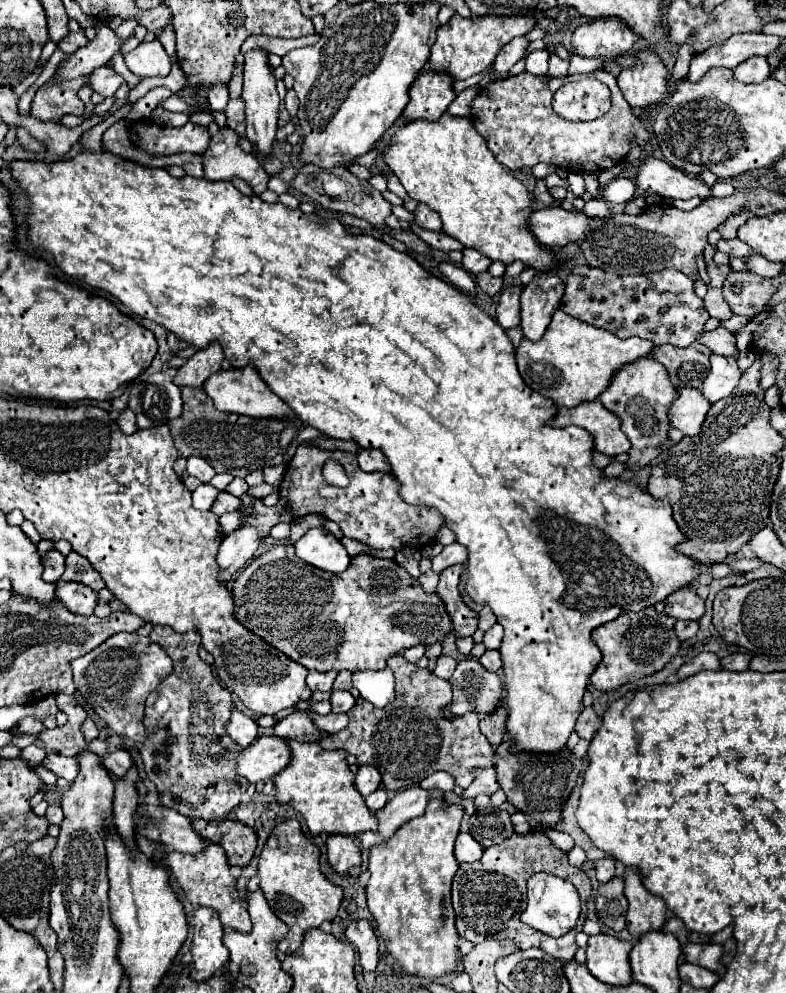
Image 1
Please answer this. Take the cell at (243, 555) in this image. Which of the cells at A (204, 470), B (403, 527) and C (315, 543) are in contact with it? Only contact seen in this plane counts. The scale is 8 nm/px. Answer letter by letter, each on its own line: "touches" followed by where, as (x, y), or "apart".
A: apart
B: touches (255, 529)
C: apart

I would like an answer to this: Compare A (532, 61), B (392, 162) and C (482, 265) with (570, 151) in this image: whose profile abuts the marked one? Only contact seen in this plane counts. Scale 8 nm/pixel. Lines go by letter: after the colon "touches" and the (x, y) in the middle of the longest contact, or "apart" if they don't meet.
A: touches (535, 75)
B: touches (488, 147)
C: apart

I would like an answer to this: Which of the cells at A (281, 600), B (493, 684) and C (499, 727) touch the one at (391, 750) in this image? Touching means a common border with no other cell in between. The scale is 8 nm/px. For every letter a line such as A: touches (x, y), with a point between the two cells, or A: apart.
A: touches (391, 655)
B: touches (450, 703)
C: touches (484, 735)

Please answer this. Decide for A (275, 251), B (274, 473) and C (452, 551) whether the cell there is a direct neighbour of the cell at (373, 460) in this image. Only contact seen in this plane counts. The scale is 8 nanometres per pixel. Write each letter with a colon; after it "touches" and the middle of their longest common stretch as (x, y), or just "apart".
A: touches (382, 452)
B: apart
C: apart

